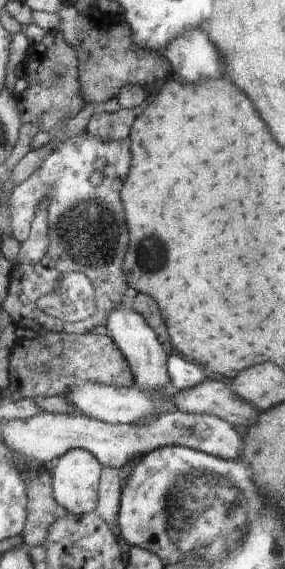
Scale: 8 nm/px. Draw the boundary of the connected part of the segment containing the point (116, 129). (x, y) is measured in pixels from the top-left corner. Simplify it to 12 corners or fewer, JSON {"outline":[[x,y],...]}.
{"outline":[[132,109],[96,111],[88,125],[103,141],[128,140]]}

